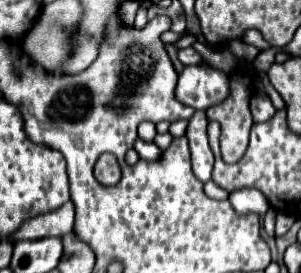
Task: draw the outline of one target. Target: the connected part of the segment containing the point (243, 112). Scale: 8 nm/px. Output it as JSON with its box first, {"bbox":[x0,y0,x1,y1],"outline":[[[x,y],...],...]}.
{"bbox":[207,74,253,164],"outline":[[[233,74],[231,82],[231,98],[207,110],[207,118],[217,120],[221,124],[221,154],[227,164],[235,164],[245,154],[249,144],[249,130],[253,124],[249,112],[249,98],[253,88],[249,88],[249,78]]]}

